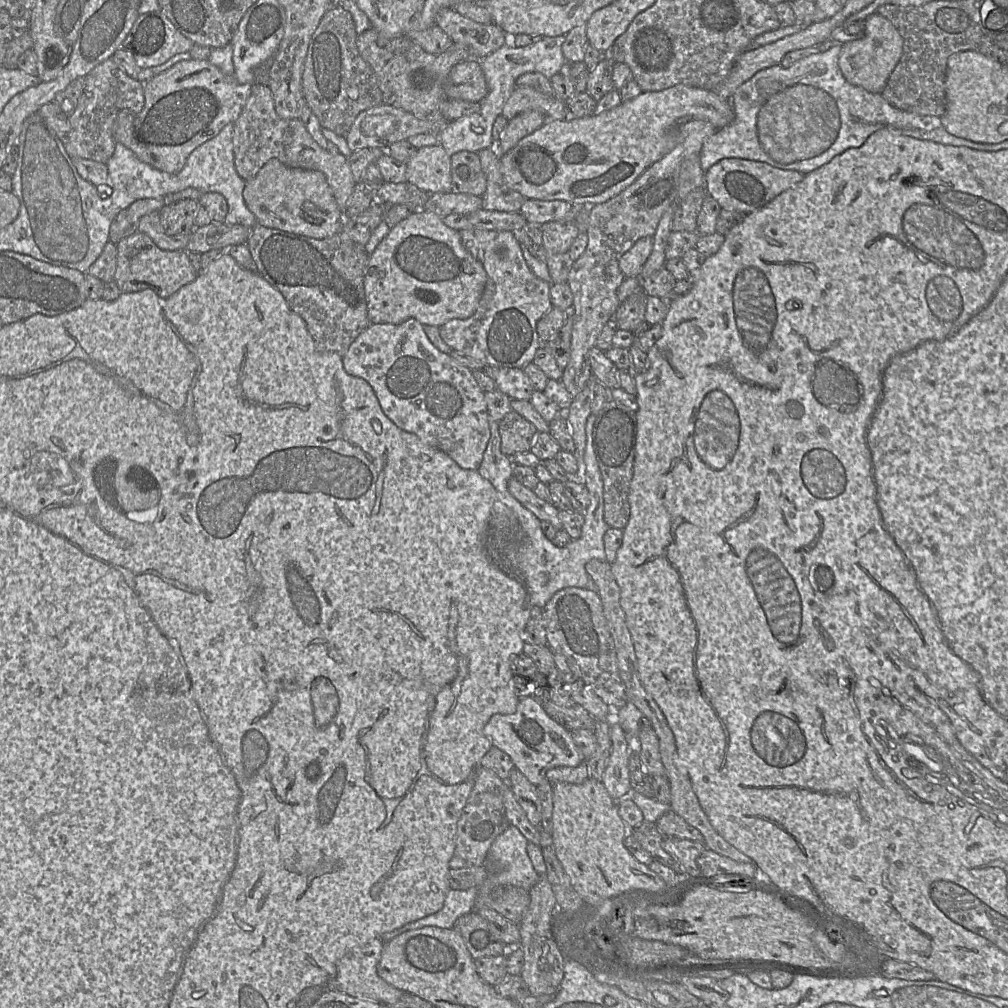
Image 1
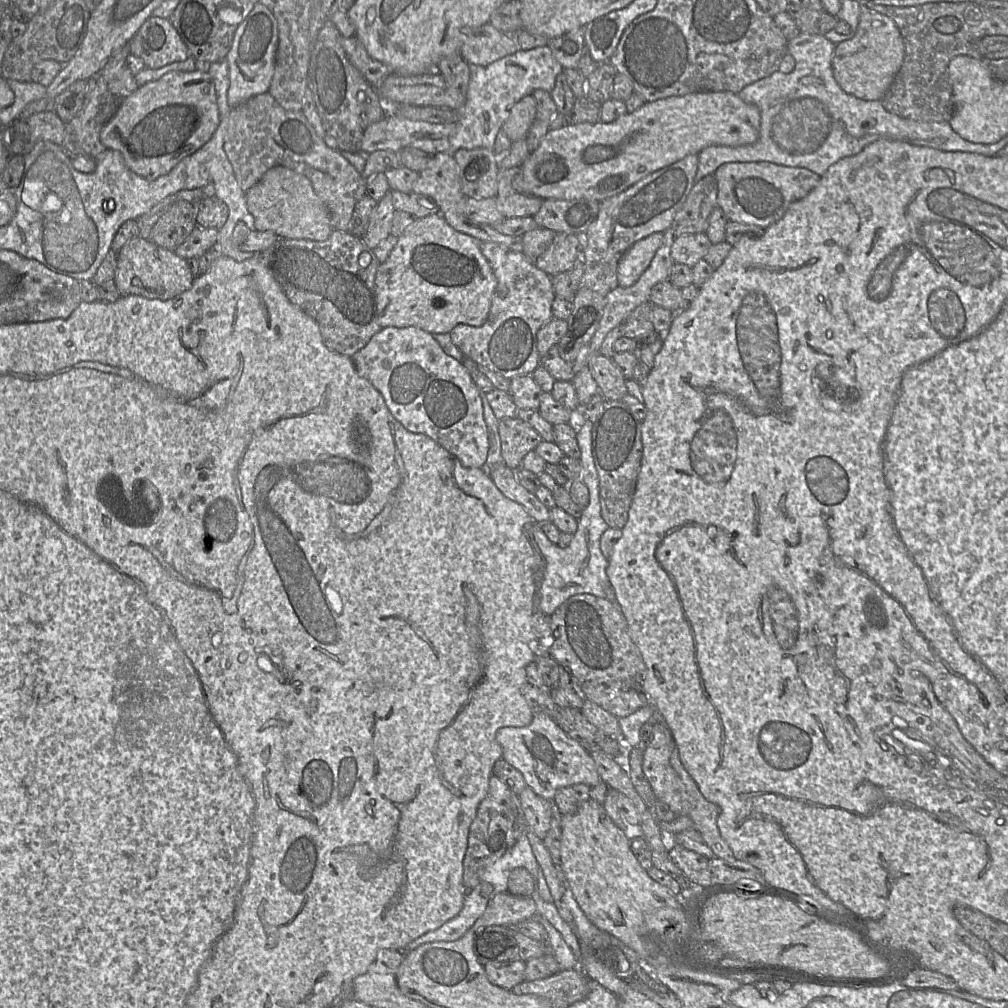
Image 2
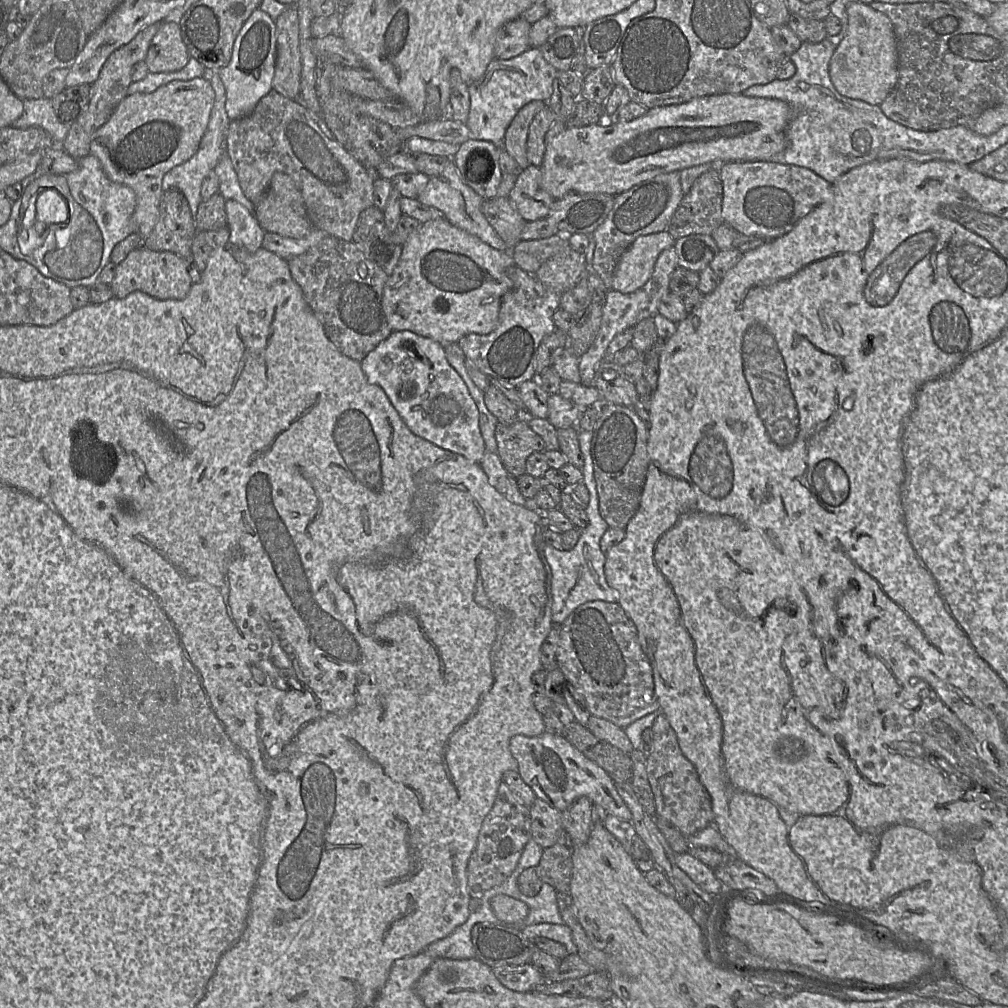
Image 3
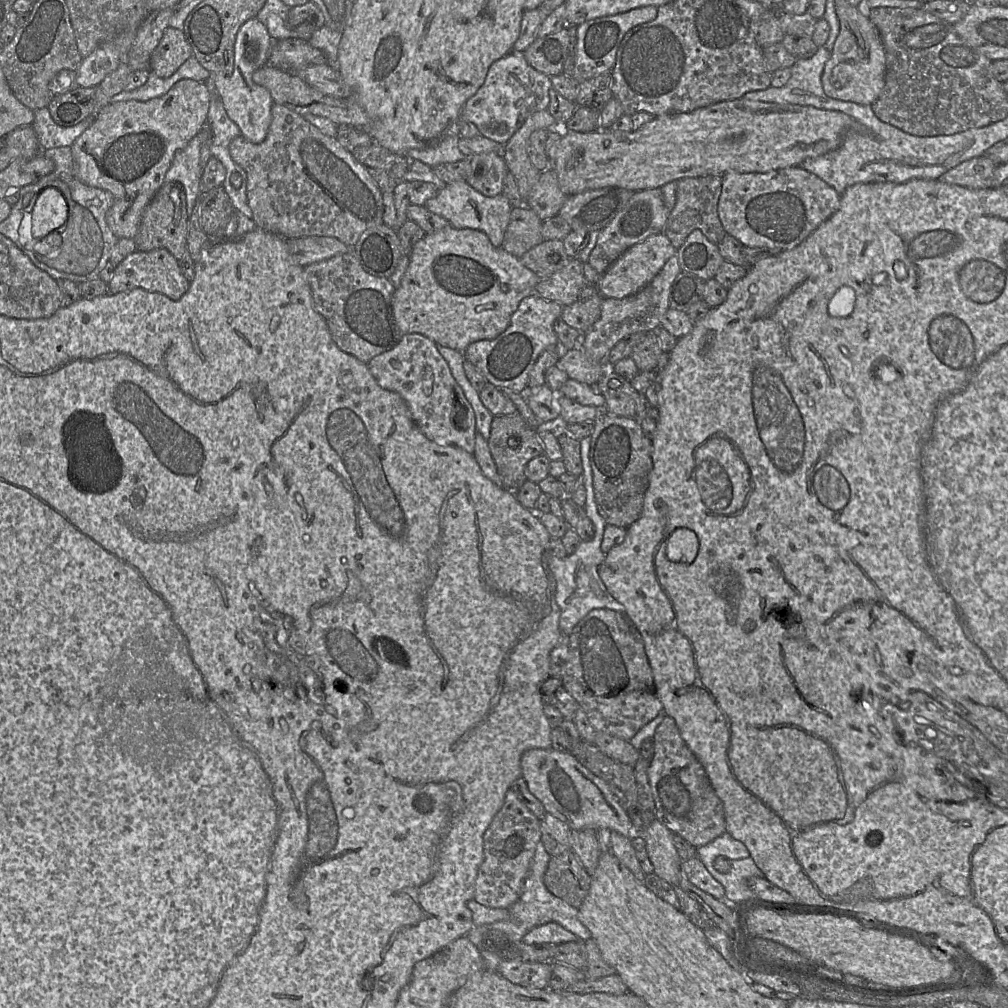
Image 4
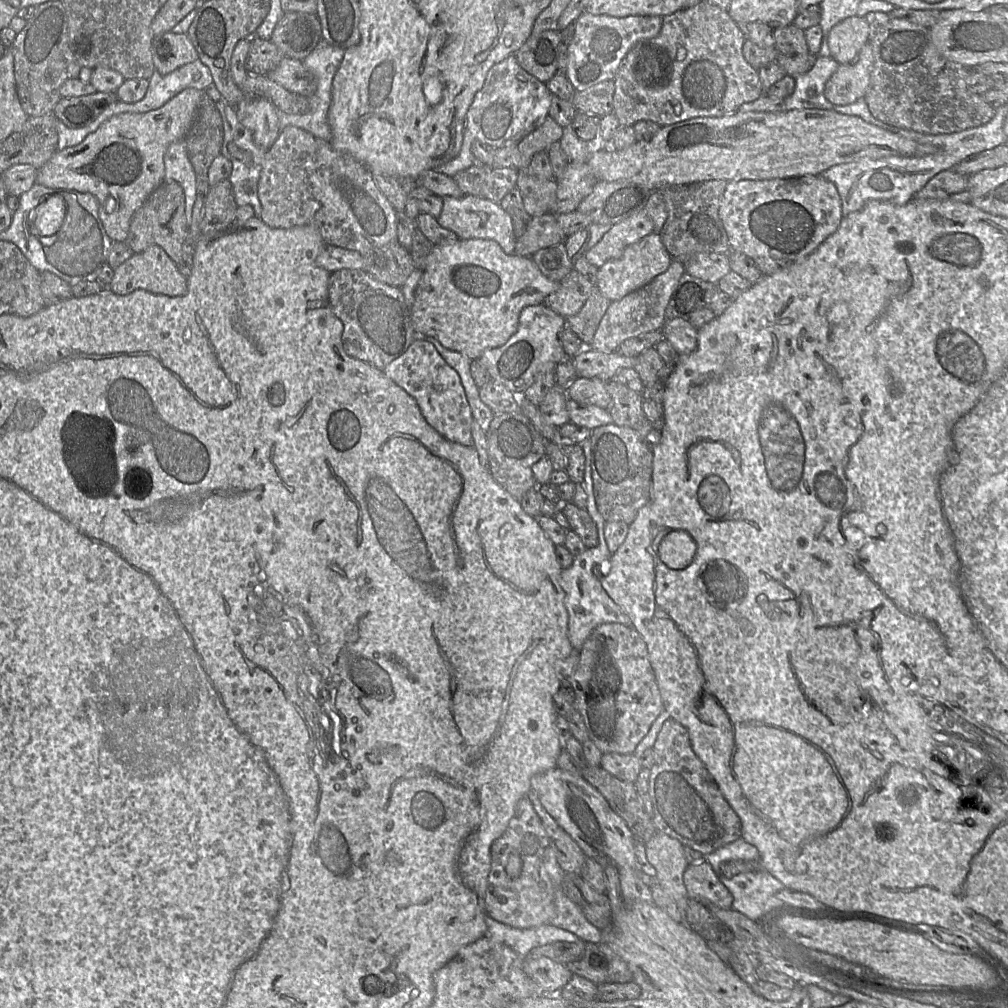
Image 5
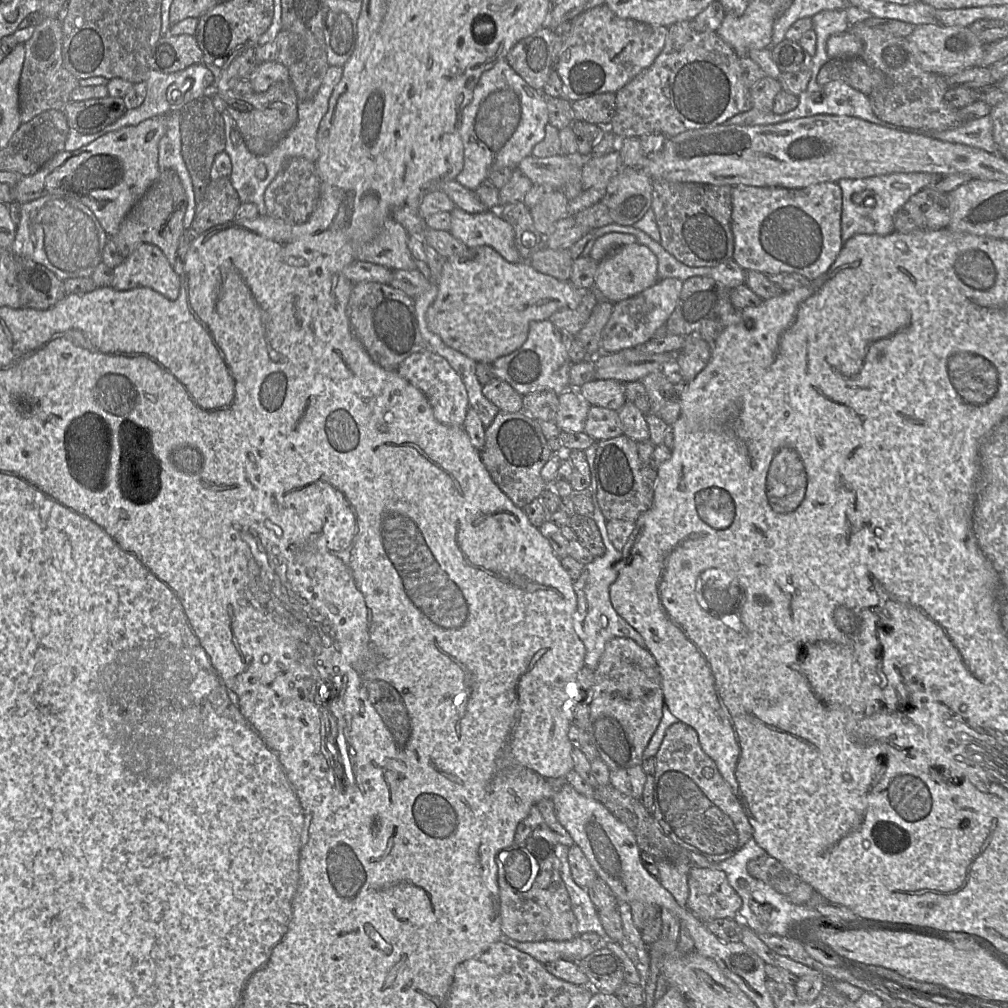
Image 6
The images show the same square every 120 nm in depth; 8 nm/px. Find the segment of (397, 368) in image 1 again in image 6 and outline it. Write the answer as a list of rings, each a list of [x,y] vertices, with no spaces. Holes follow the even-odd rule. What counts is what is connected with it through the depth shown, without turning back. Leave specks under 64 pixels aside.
[[[431,349],[413,353],[399,365],[397,373],[426,396],[435,418],[440,423],[463,427],[469,408],[467,390],[460,376],[443,356]]]

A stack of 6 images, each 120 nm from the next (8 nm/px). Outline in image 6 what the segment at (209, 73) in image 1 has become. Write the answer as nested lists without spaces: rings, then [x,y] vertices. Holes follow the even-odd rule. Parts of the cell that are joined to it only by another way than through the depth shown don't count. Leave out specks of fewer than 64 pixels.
[[[167,115],[156,116],[136,126],[127,126],[107,133],[78,150],[62,151],[35,174],[21,177],[13,188],[13,200],[22,205],[45,196],[72,199],[87,206],[107,236],[112,237],[117,234],[127,213],[159,177],[158,146],[159,141],[166,133],[166,129]]]

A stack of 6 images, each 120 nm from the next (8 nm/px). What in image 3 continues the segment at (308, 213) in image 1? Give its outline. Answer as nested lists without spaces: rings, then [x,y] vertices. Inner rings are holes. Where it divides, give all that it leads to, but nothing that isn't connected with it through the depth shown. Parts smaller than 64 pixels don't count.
[[[283,172],[273,174],[264,197],[255,205],[254,215],[268,233],[300,239],[313,229],[300,190]]]

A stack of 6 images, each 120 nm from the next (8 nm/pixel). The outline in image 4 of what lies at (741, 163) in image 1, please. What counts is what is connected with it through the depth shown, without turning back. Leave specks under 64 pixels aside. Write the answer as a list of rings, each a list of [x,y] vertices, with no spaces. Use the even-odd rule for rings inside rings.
[[[800,166],[765,173],[727,172],[723,175],[718,215],[727,234],[743,246],[782,251],[801,244],[840,206],[840,195],[824,180]]]

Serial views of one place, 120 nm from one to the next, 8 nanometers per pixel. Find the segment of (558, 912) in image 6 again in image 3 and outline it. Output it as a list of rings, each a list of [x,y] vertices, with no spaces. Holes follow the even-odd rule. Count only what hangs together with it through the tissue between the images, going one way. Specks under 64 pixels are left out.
[[[502,781],[498,787],[495,803],[483,820],[476,847],[468,861],[467,880],[471,898],[480,899],[486,891],[502,884],[517,867],[523,850],[530,839],[532,839],[530,810],[517,801],[509,787]]]

